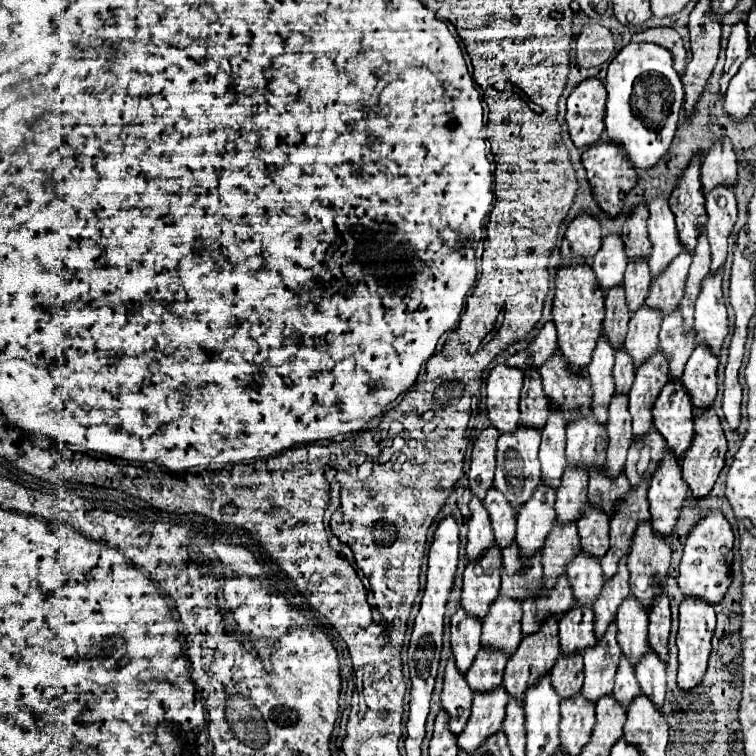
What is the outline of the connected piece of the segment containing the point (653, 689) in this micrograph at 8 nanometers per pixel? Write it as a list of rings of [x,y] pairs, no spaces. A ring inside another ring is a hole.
[[[650,650],[644,660],[636,666],[636,680],[642,688],[642,694],[662,708],[666,698],[666,664]]]

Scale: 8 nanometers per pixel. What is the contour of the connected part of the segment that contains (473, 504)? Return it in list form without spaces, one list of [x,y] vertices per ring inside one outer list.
[[[472,496],[472,500],[470,500],[470,520],[468,520],[466,558],[470,562],[474,562],[492,546],[494,546],[494,536],[492,536],[492,526],[488,524],[488,512],[486,512],[484,504],[476,496]]]

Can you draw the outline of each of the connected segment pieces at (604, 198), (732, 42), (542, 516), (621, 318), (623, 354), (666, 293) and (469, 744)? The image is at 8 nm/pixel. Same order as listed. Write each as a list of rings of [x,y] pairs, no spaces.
[[[602,140],[596,146],[590,146],[582,152],[582,164],[586,168],[586,178],[592,186],[592,194],[594,194],[594,200],[598,202],[598,206],[610,218],[620,216],[622,214],[622,198],[636,186],[636,180],[638,180],[638,174],[632,168],[632,164],[628,162],[628,158],[624,156],[624,150],[618,144]]]
[[[740,22],[736,26],[732,26],[732,34],[728,40],[728,48],[726,48],[726,64],[724,64],[724,74],[720,78],[720,94],[724,96],[724,92],[728,90],[728,80],[732,80],[732,76],[740,70],[740,64],[748,58],[748,32],[746,32],[746,24]]]
[[[540,484],[532,498],[520,508],[518,512],[518,526],[516,526],[516,544],[522,552],[522,558],[534,556],[542,550],[548,532],[554,526],[554,496],[556,492],[546,484]]]
[[[612,288],[606,294],[606,318],[604,318],[604,336],[616,348],[624,344],[624,336],[628,332],[630,310],[626,306],[624,288]]]
[[[626,348],[616,350],[616,364],[612,370],[614,376],[614,384],[616,384],[616,392],[614,394],[628,394],[634,382],[634,364],[632,358],[628,356]]]
[[[682,248],[680,256],[676,256],[676,260],[666,268],[666,272],[652,280],[646,306],[656,308],[662,314],[678,310],[680,300],[684,296],[684,284],[686,284],[690,262],[692,262],[692,254]]]
[[[496,688],[492,692],[474,692],[470,720],[456,742],[458,750],[476,752],[476,748],[480,748],[488,736],[496,734],[502,728],[506,704],[508,692],[504,688]]]

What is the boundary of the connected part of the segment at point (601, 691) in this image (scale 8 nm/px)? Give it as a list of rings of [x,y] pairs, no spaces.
[[[610,624],[608,632],[604,634],[604,638],[584,650],[584,686],[582,686],[582,694],[588,702],[600,700],[600,696],[610,696],[612,694],[612,680],[620,662],[620,646],[616,642],[616,624]]]

